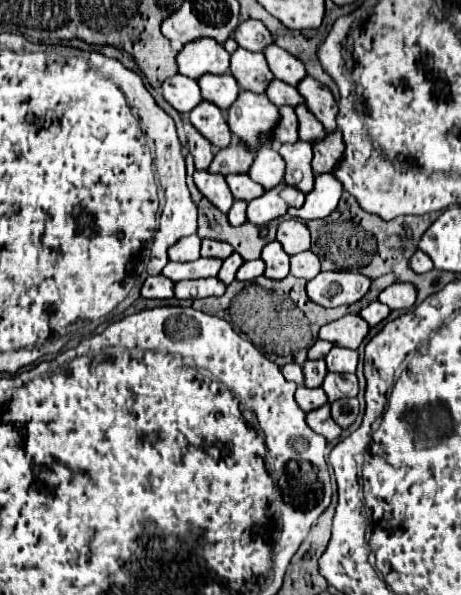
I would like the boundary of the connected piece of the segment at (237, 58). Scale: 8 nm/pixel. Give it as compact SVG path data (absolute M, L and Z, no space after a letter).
M237 48L231 54L231 74L243 90L265 92L273 74L269 74L269 66L261 52L249 52Z

